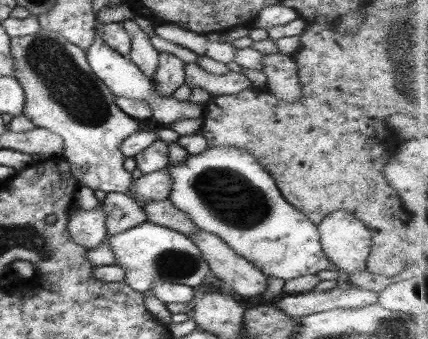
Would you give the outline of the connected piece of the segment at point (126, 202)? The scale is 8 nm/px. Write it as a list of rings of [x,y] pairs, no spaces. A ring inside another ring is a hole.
[[[105,193],[104,198],[98,204],[103,207],[103,213],[105,213],[105,231],[107,234],[119,234],[119,232],[125,232],[127,228],[133,228],[146,221],[146,214],[142,207],[127,194]]]

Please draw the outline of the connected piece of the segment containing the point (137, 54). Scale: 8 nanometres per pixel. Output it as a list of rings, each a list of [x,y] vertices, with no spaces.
[[[132,18],[121,20],[121,26],[127,32],[130,41],[130,54],[128,59],[151,80],[157,64],[157,50],[152,48],[148,36],[139,29]]]

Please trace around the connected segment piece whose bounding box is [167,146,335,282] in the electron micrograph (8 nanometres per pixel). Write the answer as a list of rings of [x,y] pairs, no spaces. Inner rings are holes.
[[[207,148],[197,156],[188,155],[183,162],[169,161],[167,173],[172,181],[171,193],[167,197],[171,205],[187,215],[197,230],[210,232],[223,240],[235,254],[253,264],[265,276],[271,275],[285,282],[299,276],[316,275],[320,270],[335,269],[321,251],[318,228],[281,197],[271,174],[259,166],[251,154],[239,148]]]

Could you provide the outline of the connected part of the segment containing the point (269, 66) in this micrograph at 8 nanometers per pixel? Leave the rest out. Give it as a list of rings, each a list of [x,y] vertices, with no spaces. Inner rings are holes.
[[[263,55],[261,72],[265,74],[268,89],[275,97],[281,101],[297,101],[297,97],[301,95],[301,84],[291,56]]]

